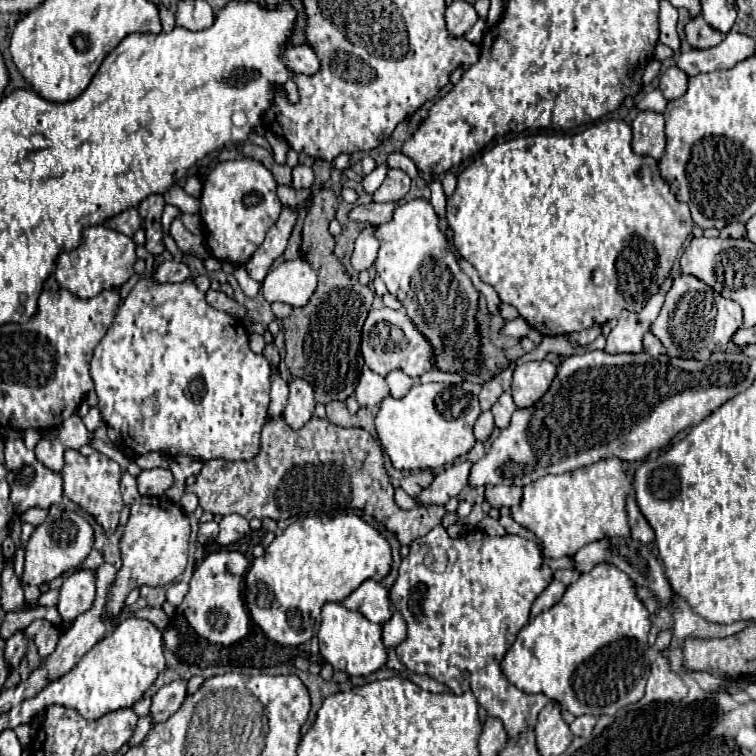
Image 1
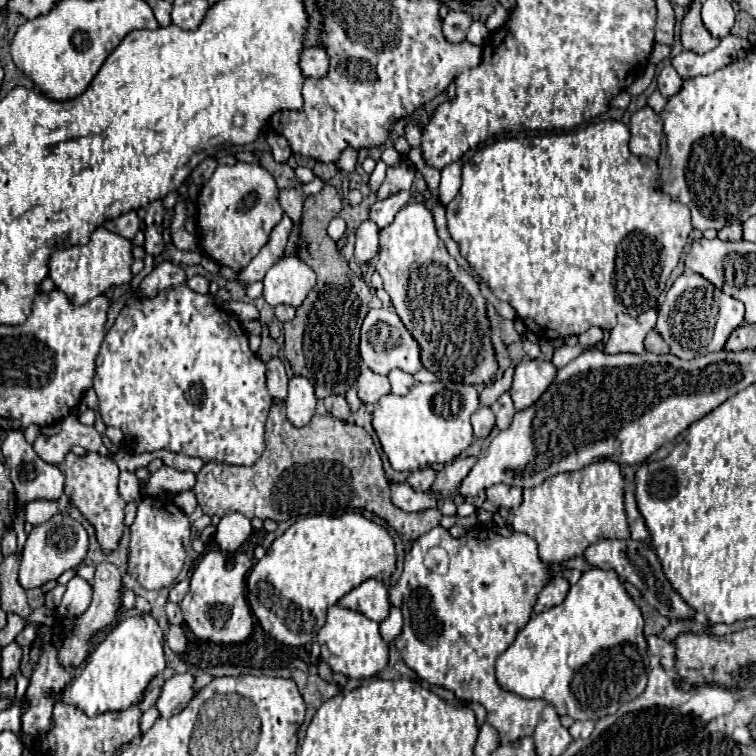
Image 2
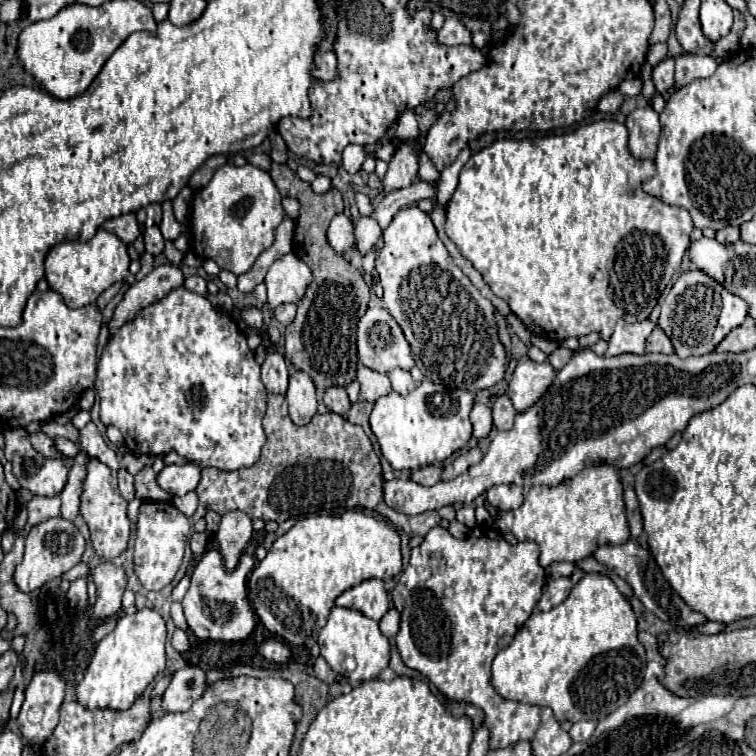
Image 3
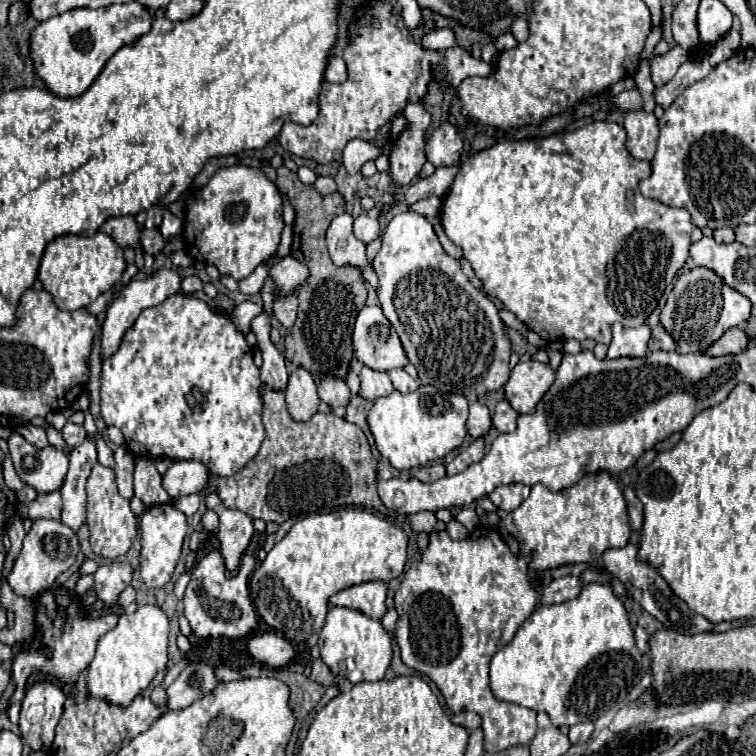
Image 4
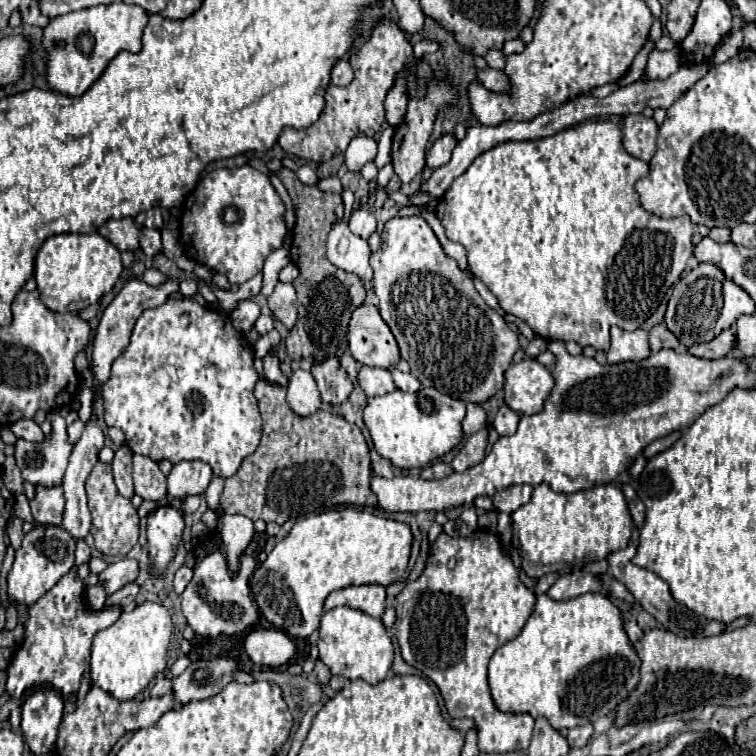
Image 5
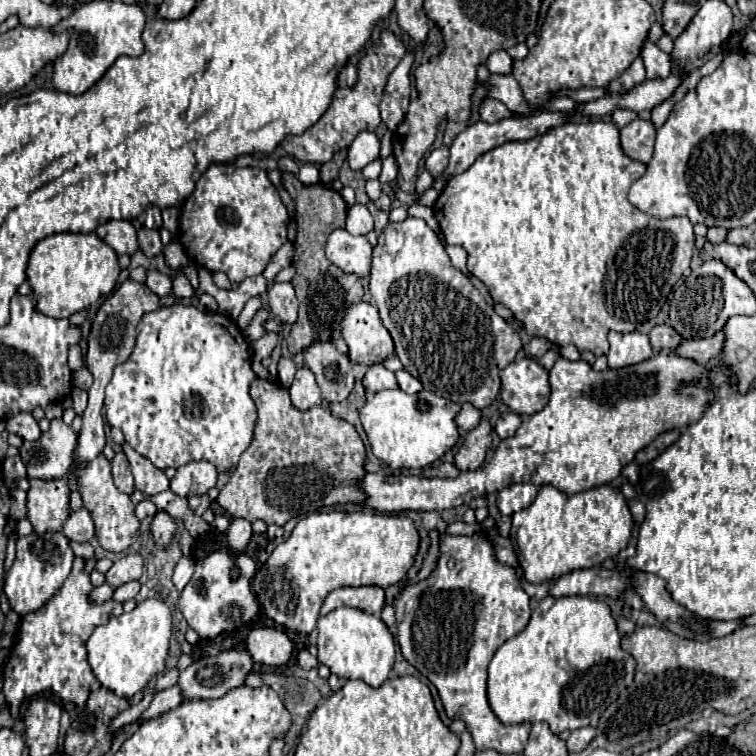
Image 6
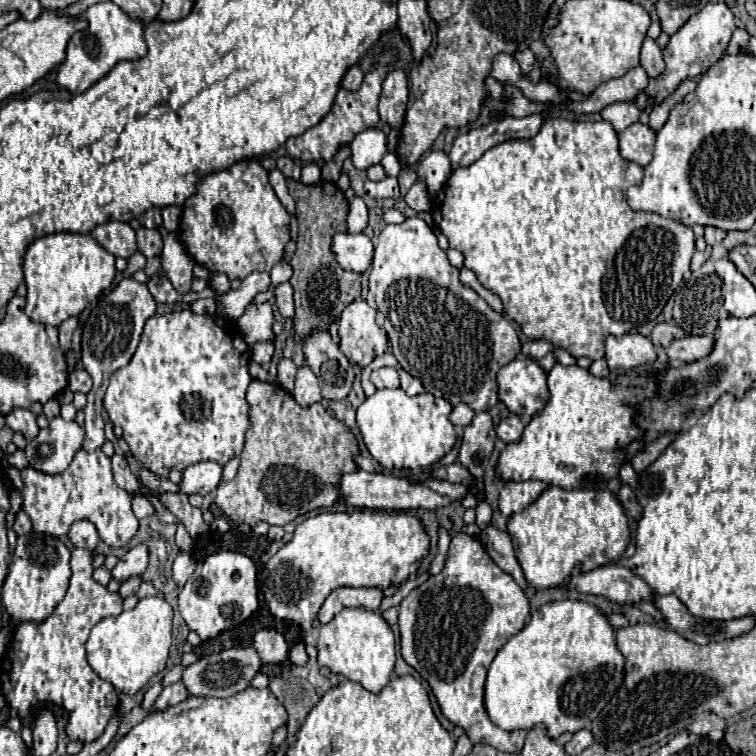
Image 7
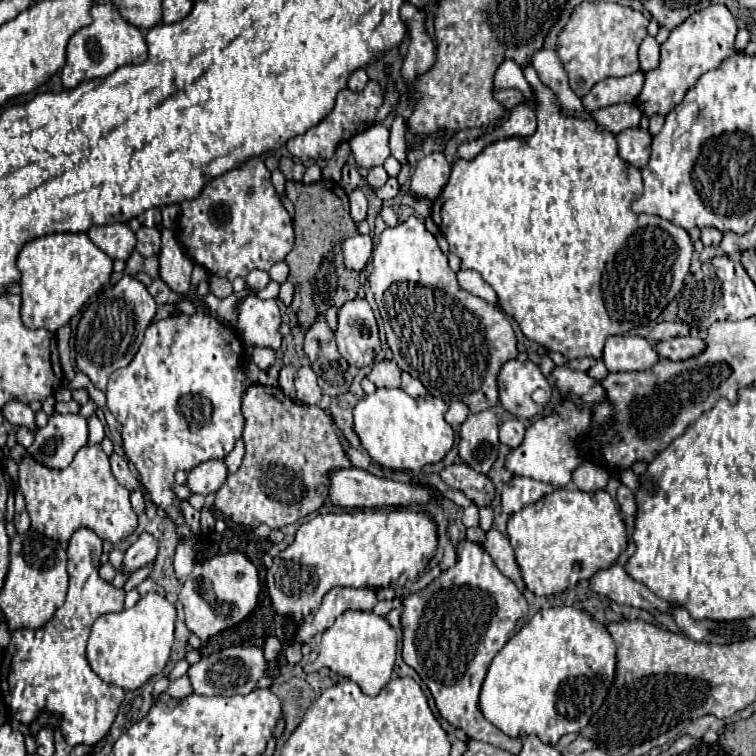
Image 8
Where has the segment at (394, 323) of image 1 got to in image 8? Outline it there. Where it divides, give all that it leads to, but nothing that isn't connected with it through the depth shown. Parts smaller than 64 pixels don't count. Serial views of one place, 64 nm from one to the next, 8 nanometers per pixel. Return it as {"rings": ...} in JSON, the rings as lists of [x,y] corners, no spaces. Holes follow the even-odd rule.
{"rings":[[[354,298],[338,310],[336,342],[350,366],[364,368],[374,362],[380,336],[374,312],[364,298]]]}

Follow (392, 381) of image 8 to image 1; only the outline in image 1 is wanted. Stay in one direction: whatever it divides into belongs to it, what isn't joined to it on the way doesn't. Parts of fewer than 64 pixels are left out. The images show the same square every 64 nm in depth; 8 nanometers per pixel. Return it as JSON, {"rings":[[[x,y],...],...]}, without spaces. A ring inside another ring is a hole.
{"rings":[[[364,368],[362,376],[358,378],[356,386],[356,400],[360,406],[376,406],[388,396],[386,378],[378,376],[376,372]]]}

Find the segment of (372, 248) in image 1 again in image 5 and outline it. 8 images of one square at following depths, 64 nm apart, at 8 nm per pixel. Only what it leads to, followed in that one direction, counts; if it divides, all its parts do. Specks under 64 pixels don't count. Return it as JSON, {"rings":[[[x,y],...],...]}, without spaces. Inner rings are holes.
{"rings":[[[366,208],[354,210],[354,214],[352,214],[352,218],[350,218],[350,230],[352,230],[356,236],[368,240],[370,234],[376,232],[376,218],[374,218],[374,214],[372,214],[370,210],[366,210]]]}

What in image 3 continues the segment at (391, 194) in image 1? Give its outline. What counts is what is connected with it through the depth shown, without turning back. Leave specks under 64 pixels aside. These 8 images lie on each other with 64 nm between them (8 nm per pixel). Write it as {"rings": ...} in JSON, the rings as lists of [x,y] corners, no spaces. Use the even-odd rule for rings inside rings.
{"rings":[[[402,142],[400,148],[396,150],[392,162],[388,164],[388,172],[382,180],[382,188],[384,194],[398,190],[398,188],[406,188],[414,182],[418,174],[418,156],[416,156],[416,148],[412,142]]]}

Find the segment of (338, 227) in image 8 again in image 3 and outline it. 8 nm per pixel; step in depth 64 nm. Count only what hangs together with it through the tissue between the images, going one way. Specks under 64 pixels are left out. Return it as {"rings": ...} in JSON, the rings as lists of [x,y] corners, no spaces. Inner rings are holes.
{"rings":[[[272,162],[270,176],[282,196],[292,196],[300,202],[300,216],[294,232],[294,254],[304,260],[314,274],[314,282],[298,302],[294,322],[286,326],[286,358],[296,366],[296,370],[304,370],[314,380],[318,394],[322,394],[330,386],[346,386],[356,378],[356,324],[368,308],[370,288],[362,274],[332,250],[326,238],[330,220],[344,210],[342,194],[336,188],[330,188],[326,194],[312,192],[310,184],[300,180],[286,164]]]}

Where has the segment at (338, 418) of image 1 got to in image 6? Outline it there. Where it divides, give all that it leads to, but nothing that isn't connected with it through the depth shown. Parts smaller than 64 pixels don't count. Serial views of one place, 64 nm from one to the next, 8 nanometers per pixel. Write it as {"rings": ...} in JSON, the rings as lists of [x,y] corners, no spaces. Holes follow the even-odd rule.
{"rings":[[[314,344],[304,352],[306,364],[316,376],[326,402],[342,402],[348,398],[354,386],[352,364],[342,356],[334,344]]]}

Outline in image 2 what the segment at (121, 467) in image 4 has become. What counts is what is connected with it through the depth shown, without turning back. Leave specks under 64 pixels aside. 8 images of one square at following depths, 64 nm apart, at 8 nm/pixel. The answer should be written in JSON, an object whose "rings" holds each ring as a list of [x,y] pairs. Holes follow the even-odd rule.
{"rings":[[[132,472],[120,474],[120,494],[126,502],[136,502],[140,498],[140,482]]]}

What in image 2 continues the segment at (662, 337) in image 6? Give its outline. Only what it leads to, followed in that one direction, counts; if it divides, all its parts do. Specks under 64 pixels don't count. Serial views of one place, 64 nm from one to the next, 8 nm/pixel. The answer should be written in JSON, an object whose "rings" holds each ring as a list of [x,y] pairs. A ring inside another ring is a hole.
{"rings":[[[654,330],[646,334],[644,346],[646,346],[646,350],[648,350],[648,352],[654,352],[654,354],[668,354],[668,352],[670,352],[668,344],[666,344],[666,342],[658,336],[658,332],[654,332]]]}

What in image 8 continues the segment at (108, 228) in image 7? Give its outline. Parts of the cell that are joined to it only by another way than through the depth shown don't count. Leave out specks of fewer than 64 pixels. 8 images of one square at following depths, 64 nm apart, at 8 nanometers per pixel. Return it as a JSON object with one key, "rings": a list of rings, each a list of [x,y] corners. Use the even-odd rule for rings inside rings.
{"rings":[[[108,224],[108,226],[94,226],[88,230],[90,240],[106,252],[110,258],[128,260],[136,246],[136,236],[126,224]]]}

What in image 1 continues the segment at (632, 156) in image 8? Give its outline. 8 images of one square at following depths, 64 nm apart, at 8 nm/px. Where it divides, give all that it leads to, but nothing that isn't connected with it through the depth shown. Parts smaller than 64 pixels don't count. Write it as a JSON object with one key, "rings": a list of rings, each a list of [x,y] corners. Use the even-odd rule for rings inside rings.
{"rings":[[[640,112],[632,122],[632,150],[642,156],[652,156],[656,160],[662,158],[666,148],[666,134],[664,134],[664,116],[658,112]]]}

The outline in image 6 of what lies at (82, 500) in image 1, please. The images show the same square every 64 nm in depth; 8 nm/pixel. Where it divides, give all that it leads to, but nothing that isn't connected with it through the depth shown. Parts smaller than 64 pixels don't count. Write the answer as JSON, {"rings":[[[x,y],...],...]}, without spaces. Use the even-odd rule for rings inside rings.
{"rings":[[[102,454],[96,460],[92,460],[90,464],[86,464],[84,470],[80,470],[80,492],[84,498],[86,510],[92,514],[96,538],[98,538],[100,546],[104,550],[116,552],[116,554],[128,550],[138,538],[140,522],[134,516],[134,504],[132,504],[130,496],[126,496],[124,492],[118,492],[114,480],[112,480],[112,474],[110,474],[110,462]]]}

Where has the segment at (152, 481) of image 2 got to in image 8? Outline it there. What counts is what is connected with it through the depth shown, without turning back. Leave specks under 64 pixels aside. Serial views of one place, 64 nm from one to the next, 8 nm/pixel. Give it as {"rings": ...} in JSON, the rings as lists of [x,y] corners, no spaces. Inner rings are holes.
{"rings":[[[206,460],[188,472],[186,486],[190,488],[190,492],[206,496],[218,492],[218,488],[226,482],[226,476],[228,468],[224,460]]]}

